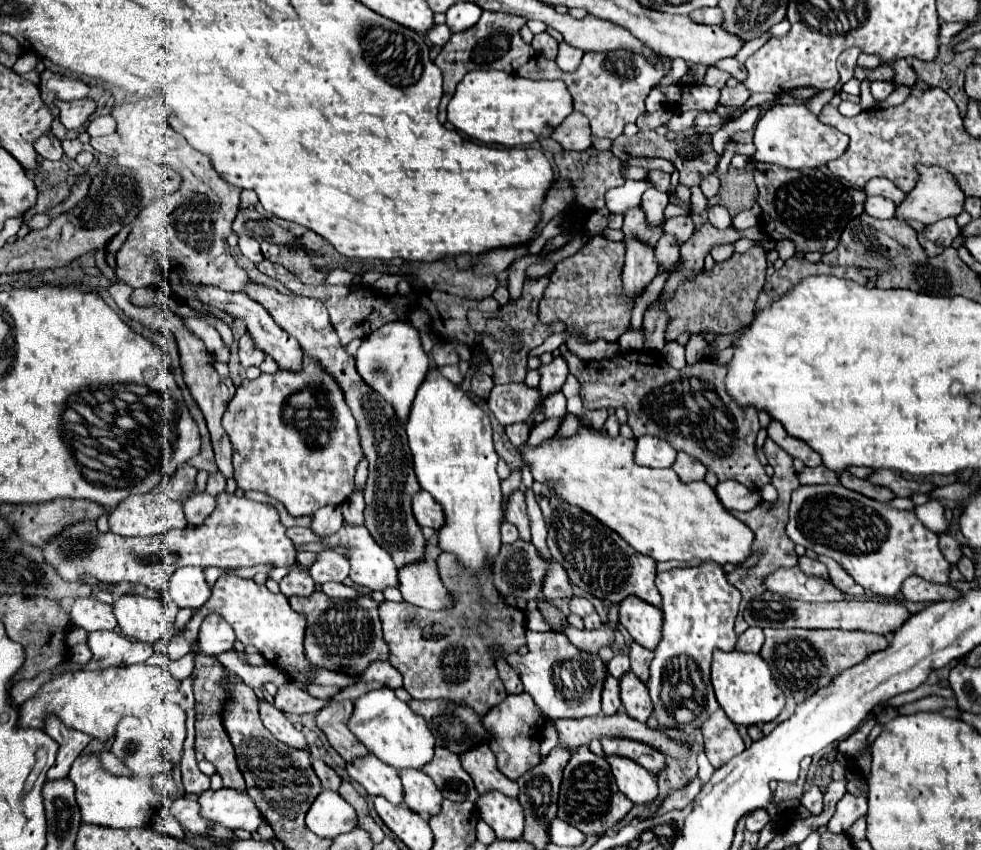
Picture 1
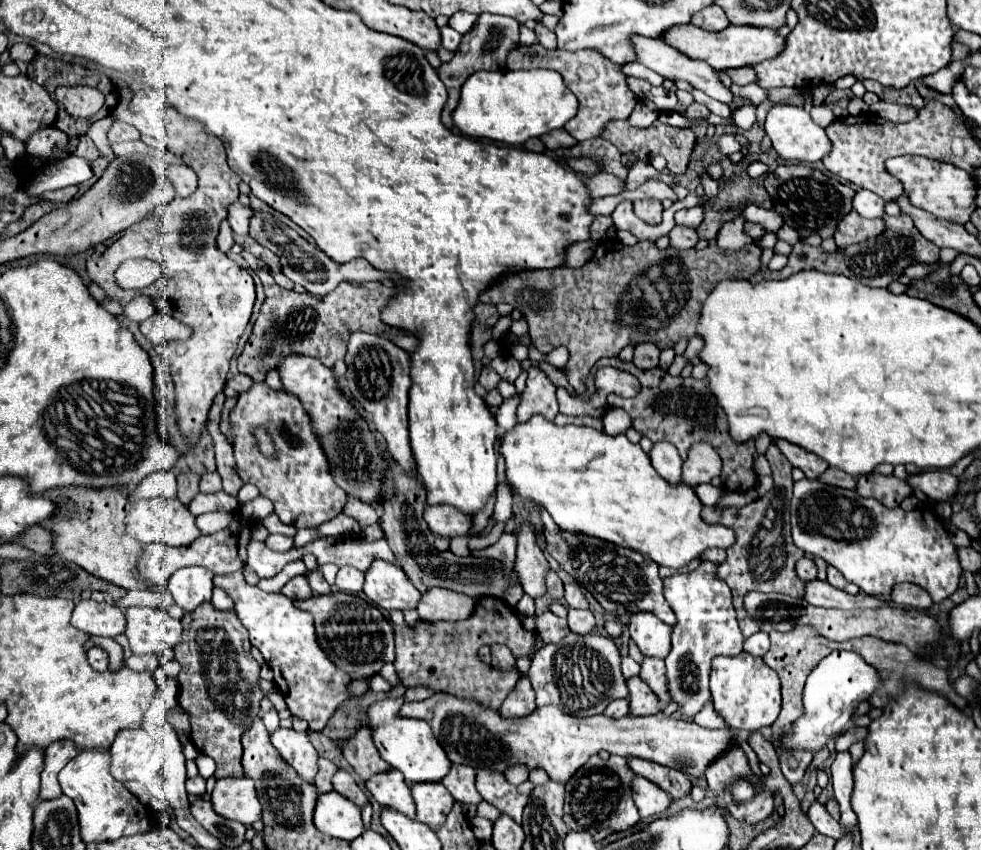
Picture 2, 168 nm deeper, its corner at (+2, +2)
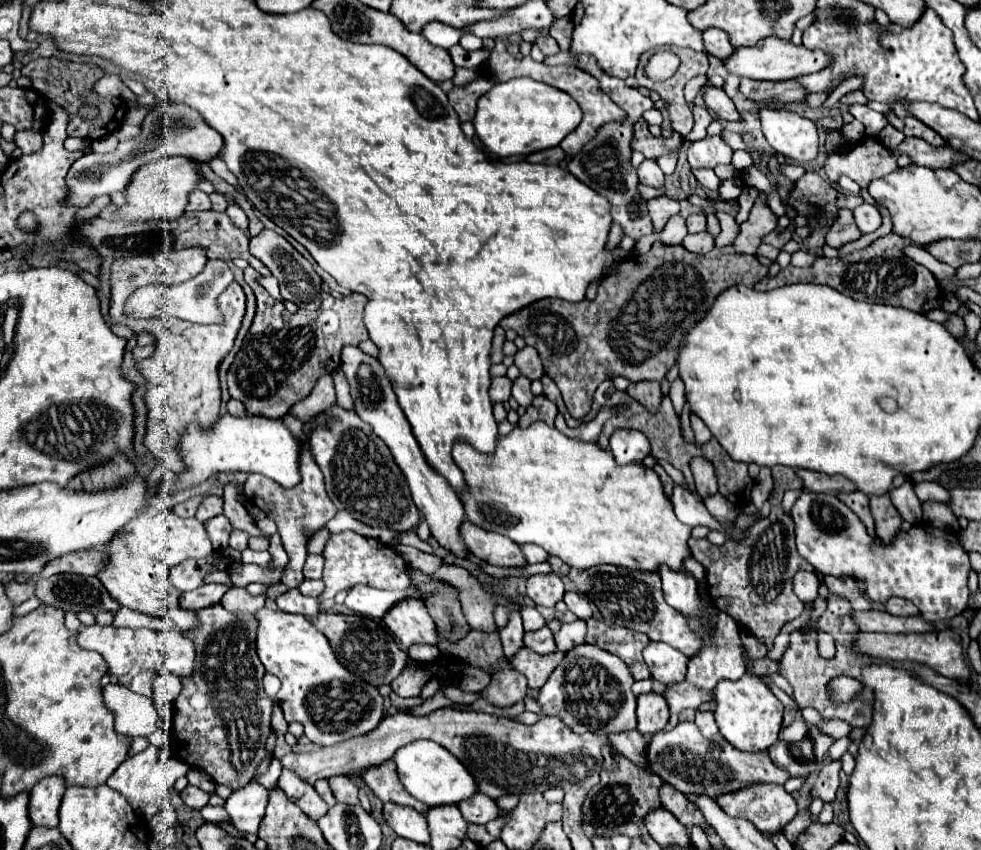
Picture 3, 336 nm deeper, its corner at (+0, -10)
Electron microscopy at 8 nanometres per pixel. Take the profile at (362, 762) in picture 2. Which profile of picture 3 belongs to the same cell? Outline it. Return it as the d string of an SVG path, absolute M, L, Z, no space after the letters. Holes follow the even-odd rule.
M388 759L376 767L370 767L366 771L362 771L362 779L366 781L366 785L374 791L374 795L380 799L380 801L392 801L392 803L400 803L400 805L408 805L408 807L414 807L418 809L420 813L426 813L428 807L414 799L404 787L402 783L398 781L398 775L396 775L396 767L394 763Z

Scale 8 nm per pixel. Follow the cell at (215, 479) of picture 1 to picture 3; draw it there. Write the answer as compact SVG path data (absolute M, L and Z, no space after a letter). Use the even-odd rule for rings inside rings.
M206 495L204 501L202 501L202 505L198 507L196 519L198 521L206 521L212 515L220 515L222 513L222 507L224 507L224 499L222 497L218 497L218 495Z

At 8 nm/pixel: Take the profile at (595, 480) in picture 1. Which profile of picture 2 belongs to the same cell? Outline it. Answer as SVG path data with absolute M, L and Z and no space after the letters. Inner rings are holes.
M534 415L528 423L518 423L502 435L500 455L506 463L506 483L522 499L528 499L536 511L546 509L562 531L592 535L618 547L634 549L662 567L680 569L692 559L698 559L710 547L728 549L736 539L728 527L708 525L702 521L702 503L688 485L668 485L652 467L640 445L634 445L626 435L610 437L592 427L566 425L558 427L542 415Z

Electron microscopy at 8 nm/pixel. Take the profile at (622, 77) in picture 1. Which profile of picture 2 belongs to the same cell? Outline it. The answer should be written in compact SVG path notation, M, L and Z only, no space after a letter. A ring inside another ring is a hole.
M540 43L518 45L514 51L510 51L506 67L508 69L534 69L534 67L538 67L538 69L552 69L552 71L558 71L562 75L568 89L580 101L578 113L564 125L564 129L572 137L576 137L576 141L600 137L600 131L608 121L628 119L638 103L638 97L630 91L630 87L626 85L626 77L620 73L620 65L610 63L598 51L592 51L592 49L568 53L568 51L560 51L560 49L548 51Z

